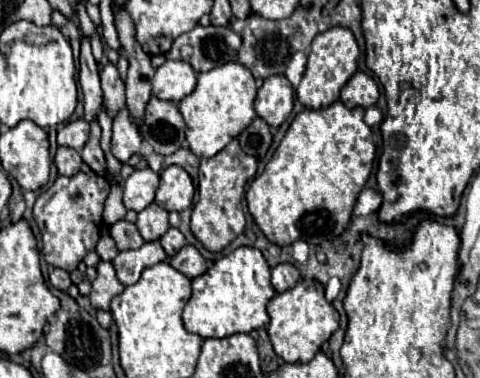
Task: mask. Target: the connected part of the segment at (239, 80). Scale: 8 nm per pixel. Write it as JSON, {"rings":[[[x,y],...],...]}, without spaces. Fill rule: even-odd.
{"rings":[[[225,63],[209,73],[197,75],[197,87],[179,103],[179,111],[187,125],[187,143],[197,157],[217,155],[229,141],[233,141],[253,119],[257,85],[255,77],[241,63]]]}

